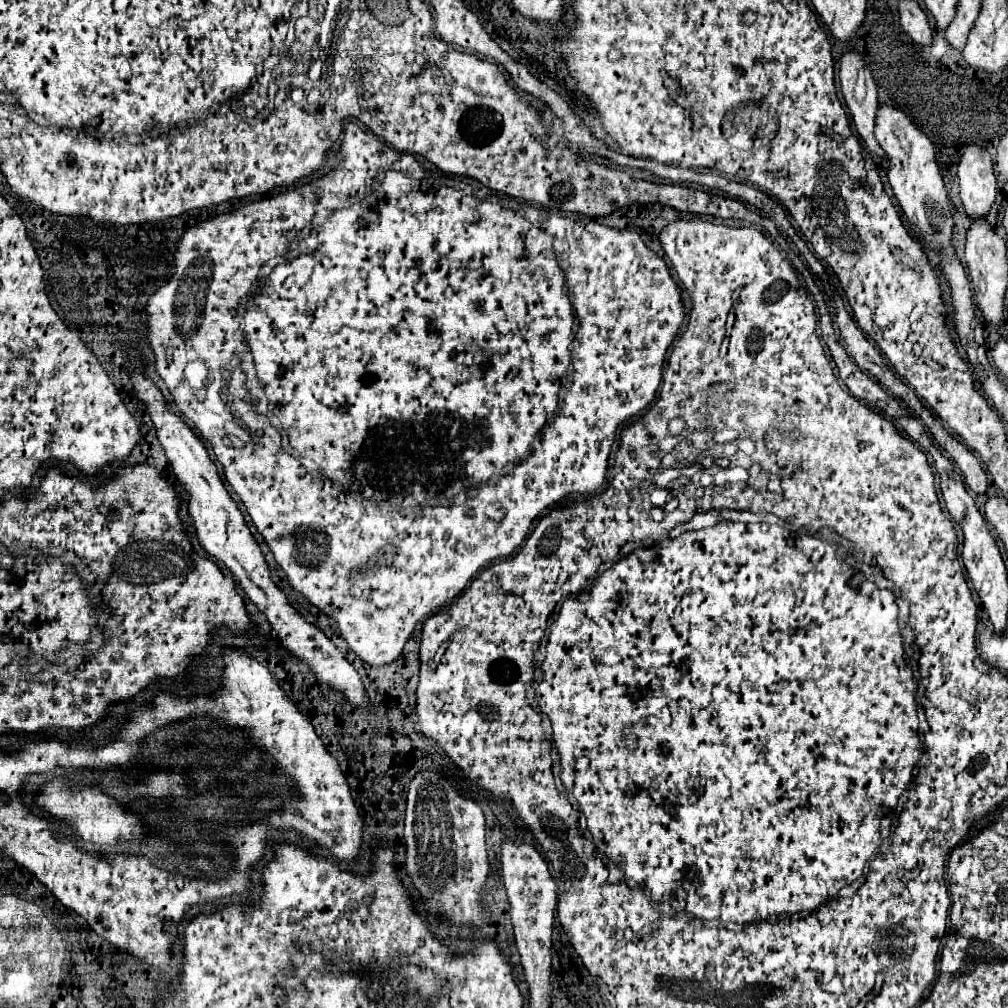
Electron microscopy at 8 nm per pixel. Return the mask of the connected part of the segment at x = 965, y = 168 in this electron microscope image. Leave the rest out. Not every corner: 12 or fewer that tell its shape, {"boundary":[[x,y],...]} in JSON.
{"boundary":[[965,146],[957,176],[969,218],[985,218],[997,196],[987,148]]}

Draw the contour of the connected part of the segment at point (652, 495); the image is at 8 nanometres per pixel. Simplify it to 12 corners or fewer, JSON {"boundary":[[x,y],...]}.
{"boundary":[[650,487],[648,495],[653,506],[664,508],[665,490]]}

